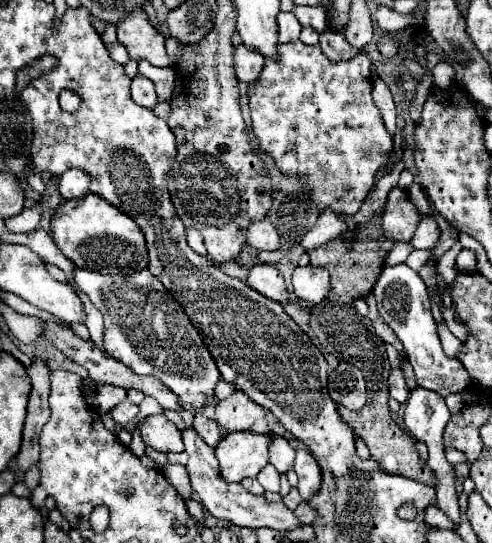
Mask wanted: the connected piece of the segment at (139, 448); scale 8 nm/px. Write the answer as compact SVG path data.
M141 419L136 425L132 435L132 441L129 445L129 449L138 457L141 457L145 454L145 444L140 436L140 422L142 422L142 420L144 419Z

